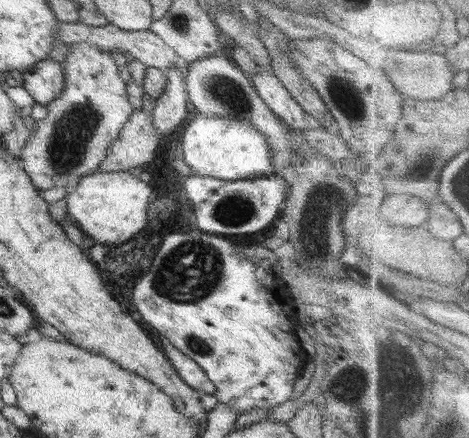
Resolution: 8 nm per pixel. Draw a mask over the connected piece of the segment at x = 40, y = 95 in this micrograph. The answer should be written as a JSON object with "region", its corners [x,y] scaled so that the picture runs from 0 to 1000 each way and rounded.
{"region":[[[109,135],[90,137],[75,144],[68,155],[47,169],[49,199],[70,219],[75,237],[98,242],[130,215],[136,174],[128,142]]]}

